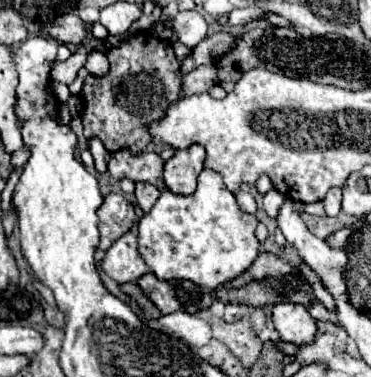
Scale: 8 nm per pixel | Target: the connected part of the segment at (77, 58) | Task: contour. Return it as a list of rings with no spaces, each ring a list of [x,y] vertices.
[[[74,52],[68,60],[64,60],[64,62],[54,62],[52,80],[70,86],[70,84],[74,82],[74,78],[76,78],[78,70],[84,66],[86,56],[88,56],[88,54],[84,54],[84,52]]]

